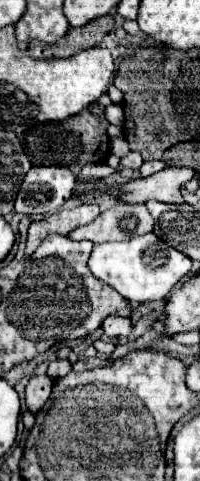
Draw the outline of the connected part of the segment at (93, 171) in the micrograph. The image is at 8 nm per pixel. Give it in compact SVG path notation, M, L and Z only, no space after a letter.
M104 163L87 164L82 168L80 174L77 176L77 180L91 180L91 179L103 179L109 175L116 173L115 169L112 169L109 165Z

